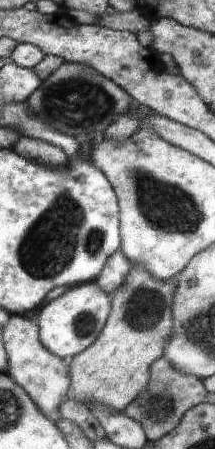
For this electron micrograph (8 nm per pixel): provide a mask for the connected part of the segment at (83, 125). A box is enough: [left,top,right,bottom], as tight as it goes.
[28,62,133,143]

